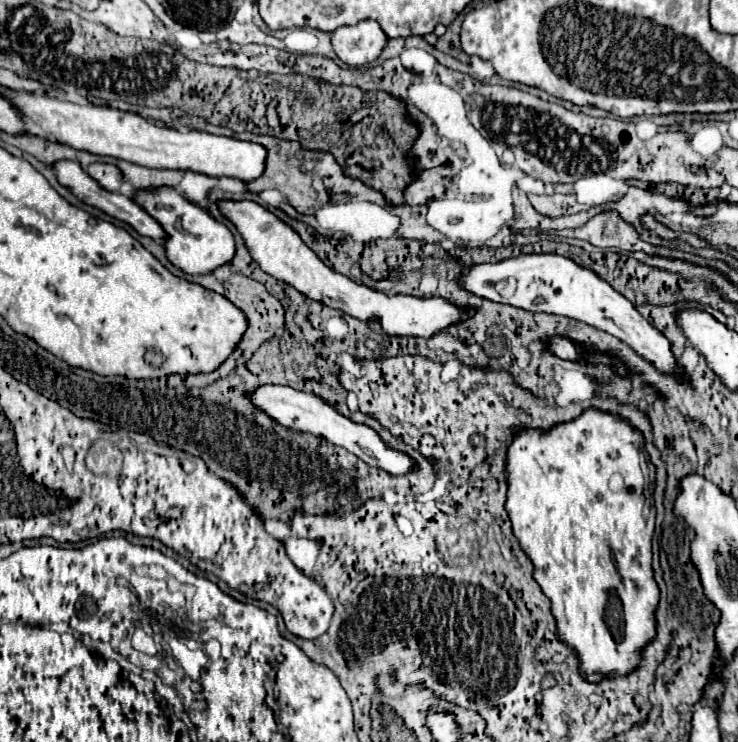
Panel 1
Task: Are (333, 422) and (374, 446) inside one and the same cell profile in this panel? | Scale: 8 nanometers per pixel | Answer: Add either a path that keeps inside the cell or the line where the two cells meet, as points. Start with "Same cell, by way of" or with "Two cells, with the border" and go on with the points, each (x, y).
Same cell, by way of (373, 445)

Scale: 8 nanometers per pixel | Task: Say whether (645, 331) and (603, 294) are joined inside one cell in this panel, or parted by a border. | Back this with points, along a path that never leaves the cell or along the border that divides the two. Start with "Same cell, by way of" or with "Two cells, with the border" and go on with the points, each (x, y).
Same cell, by way of (623, 318)

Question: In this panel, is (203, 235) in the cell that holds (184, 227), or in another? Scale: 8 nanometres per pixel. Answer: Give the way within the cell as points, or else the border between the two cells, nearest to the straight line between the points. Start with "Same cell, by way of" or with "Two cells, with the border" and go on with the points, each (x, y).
Same cell, by way of (196, 229)

